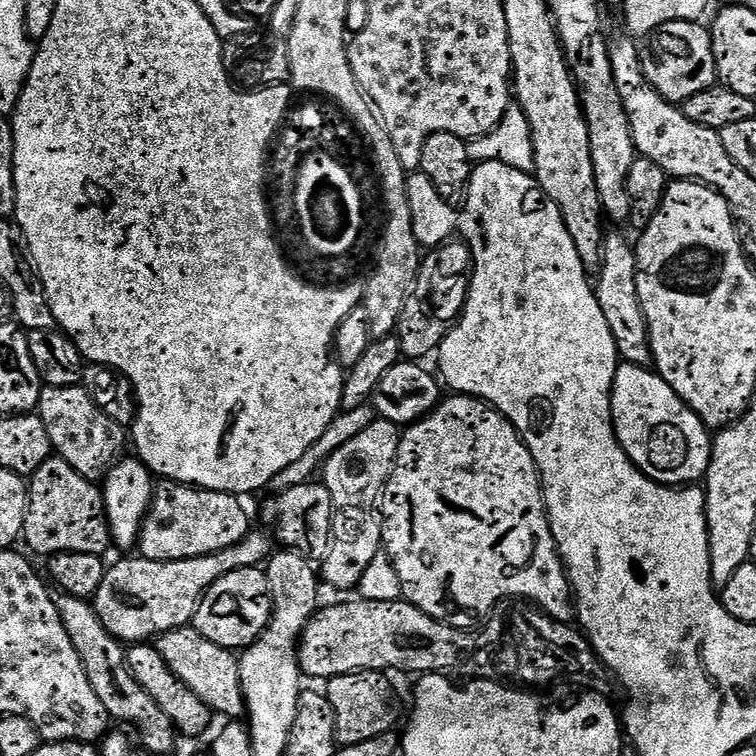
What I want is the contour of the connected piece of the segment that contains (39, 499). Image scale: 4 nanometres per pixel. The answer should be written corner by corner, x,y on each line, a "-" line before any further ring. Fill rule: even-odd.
52,455
30,477
22,540
28,543
29,553
37,552
41,558
57,556
63,552
104,556
107,548
113,547
113,542
104,509
103,491
93,481
82,478
82,474
78,474
70,462

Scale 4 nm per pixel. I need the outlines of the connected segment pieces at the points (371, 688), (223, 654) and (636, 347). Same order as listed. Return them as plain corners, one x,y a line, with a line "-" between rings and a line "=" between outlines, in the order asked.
351,672
327,681
326,695
336,715
337,745
370,742
378,734
393,731
396,724
396,692
383,672
=
194,626
176,628
173,632
166,632
155,641
154,646
166,658
166,666
178,674
202,702
211,708
213,713
224,715
224,718
240,718
245,715
244,687
240,677
240,662
237,653
231,648
223,648
210,638
206,638
=
609,235
604,242
604,260
600,271
594,280
598,306
602,306
602,315
606,318
606,326
610,326
610,334
614,334
617,357
626,364
648,366
653,363
652,347
648,337
646,314
642,314
642,302
638,298
638,266
636,265
636,250
624,236

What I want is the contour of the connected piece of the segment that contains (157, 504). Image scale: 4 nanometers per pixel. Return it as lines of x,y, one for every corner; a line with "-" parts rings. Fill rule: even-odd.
160,482
155,485
152,505
148,508
148,517
140,527
138,552
145,560
185,560
209,556
226,550
235,544
241,544
250,531
248,512
240,505
241,497
231,492
211,492
205,488
194,488
190,484

